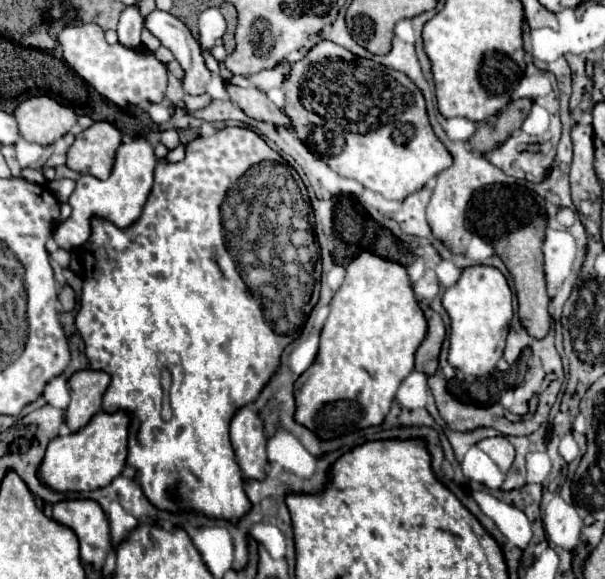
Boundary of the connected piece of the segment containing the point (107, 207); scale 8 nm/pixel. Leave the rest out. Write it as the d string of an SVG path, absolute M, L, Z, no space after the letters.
M132 137L130 141L118 147L116 157L114 157L114 167L108 179L100 181L92 175L82 175L76 181L76 189L68 201L72 207L72 215L62 225L58 225L52 233L52 239L58 243L58 247L68 249L68 251L80 247L90 237L92 215L110 219L116 227L128 227L130 223L134 223L140 217L142 207L152 191L154 167L156 167L156 155L154 155L152 143L146 137Z

